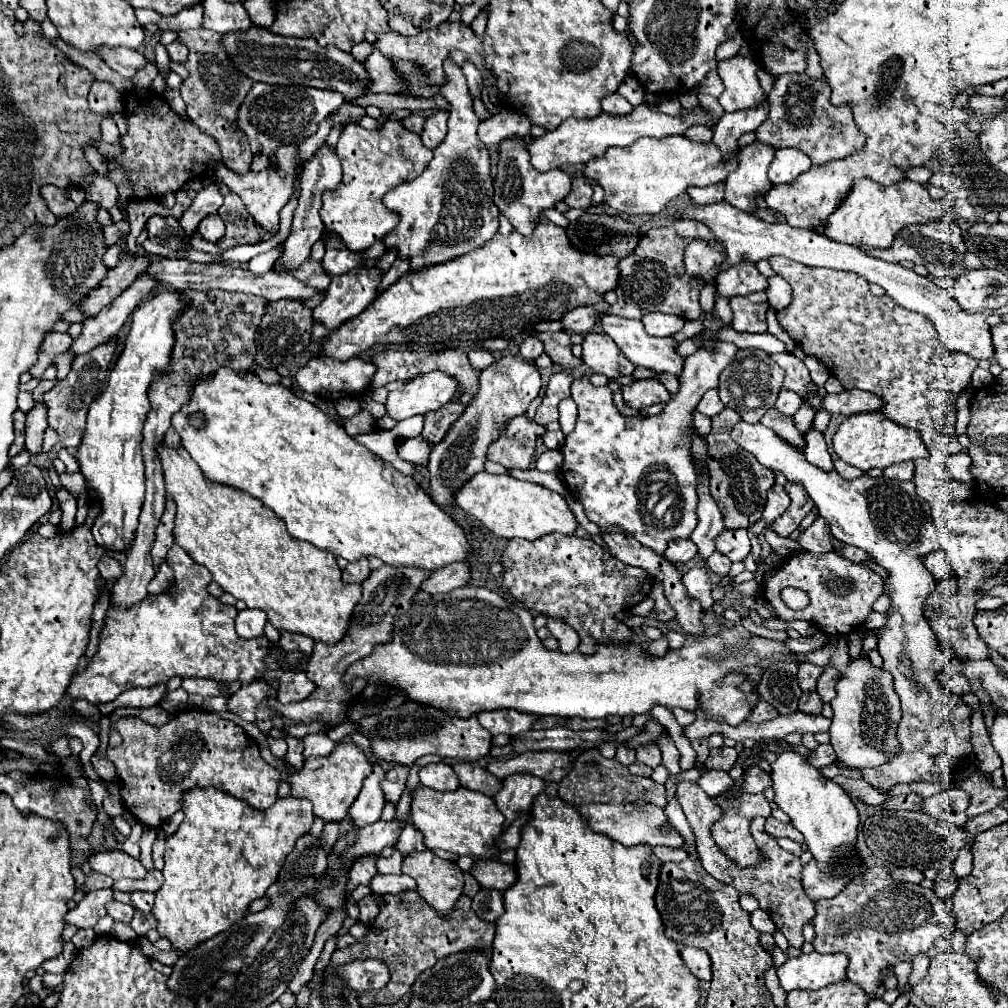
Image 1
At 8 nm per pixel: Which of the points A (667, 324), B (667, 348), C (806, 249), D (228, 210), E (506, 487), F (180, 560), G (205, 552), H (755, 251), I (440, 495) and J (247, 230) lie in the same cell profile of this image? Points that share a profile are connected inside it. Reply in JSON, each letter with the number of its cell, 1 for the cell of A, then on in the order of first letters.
{"A":1,"B":2,"C":3,"D":4,"E":5,"F":6,"G":7,"H":3,"I":8,"J":4}

